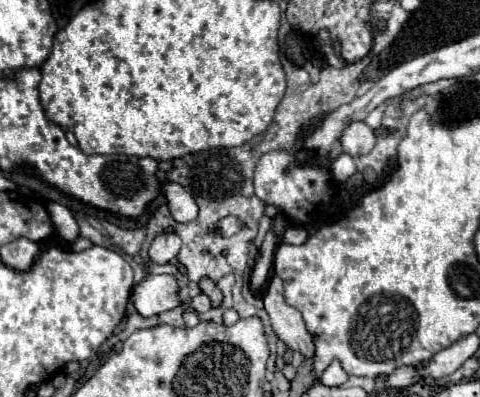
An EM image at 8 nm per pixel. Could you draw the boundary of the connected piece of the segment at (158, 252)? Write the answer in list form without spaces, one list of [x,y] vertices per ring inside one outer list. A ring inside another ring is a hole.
[[[163,232],[151,242],[149,258],[155,264],[167,264],[177,258],[179,250],[181,250],[181,238],[175,232]]]

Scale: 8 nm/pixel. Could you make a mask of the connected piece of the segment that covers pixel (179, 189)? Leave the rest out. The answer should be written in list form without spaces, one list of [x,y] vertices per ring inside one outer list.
[[[165,182],[163,194],[167,196],[169,210],[177,222],[191,222],[197,218],[199,208],[195,204],[195,198],[183,186],[173,184],[173,182]]]

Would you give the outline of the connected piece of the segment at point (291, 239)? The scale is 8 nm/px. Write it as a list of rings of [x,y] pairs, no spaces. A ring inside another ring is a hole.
[[[291,225],[282,238],[282,244],[303,244],[307,240],[309,234],[305,227]]]

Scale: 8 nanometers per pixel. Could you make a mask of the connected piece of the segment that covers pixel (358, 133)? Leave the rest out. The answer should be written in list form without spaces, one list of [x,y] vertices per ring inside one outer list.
[[[353,122],[343,132],[343,152],[357,156],[369,154],[375,148],[375,132],[365,122]]]

